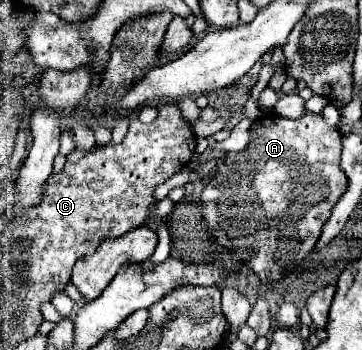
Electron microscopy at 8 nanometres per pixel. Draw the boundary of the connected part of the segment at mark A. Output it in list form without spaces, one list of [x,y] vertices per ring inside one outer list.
[[[276,113],[260,115],[250,129],[250,143],[246,145],[246,149],[240,153],[226,153],[226,157],[218,163],[210,183],[202,189],[198,203],[178,201],[170,215],[166,215],[164,219],[150,219],[148,227],[156,229],[158,225],[166,225],[172,237],[172,255],[180,257],[184,263],[208,263],[212,257],[222,255],[230,249],[255,249],[246,263],[254,273],[248,267],[244,267],[218,281],[216,287],[232,287],[240,291],[252,305],[258,299],[264,299],[270,305],[270,311],[274,313],[278,307],[278,289],[274,287],[274,283],[262,281],[278,281],[314,249],[336,199],[340,199],[346,187],[346,175],[344,171],[340,171],[340,151],[340,131],[328,125],[321,114],[306,113],[300,121],[284,119]]]

